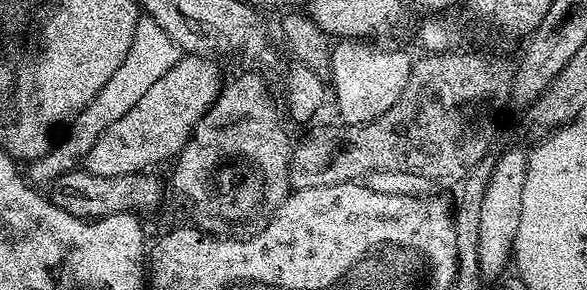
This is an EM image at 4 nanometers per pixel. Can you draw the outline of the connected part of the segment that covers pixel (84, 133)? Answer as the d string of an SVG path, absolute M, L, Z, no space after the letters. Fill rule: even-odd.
M140 16L137 31L133 31L133 43L129 47L129 55L125 55L121 67L117 67L117 71L113 71L113 79L109 79L109 83L105 83L105 87L101 87L98 95L80 113L76 113L74 117L70 118L69 124L66 126L66 128L68 127L67 138L60 145L59 142L52 144L46 155L30 162L30 180L50 183L66 173L72 172L87 156L93 143L97 143L103 130L111 122L121 119L121 115L125 115L125 111L129 111L129 107L133 107L142 99L145 91L149 91L149 87L153 87L153 83L157 83L157 79L161 79L161 75L165 75L165 71L169 71L179 62L180 56L181 50L177 47L177 43L173 43L173 39L169 39L169 35L165 35L165 31L161 31L159 24L152 17Z

